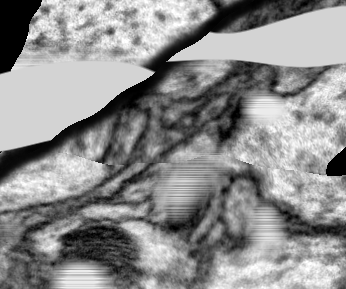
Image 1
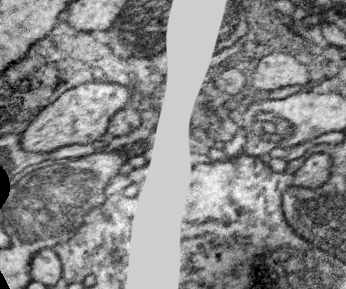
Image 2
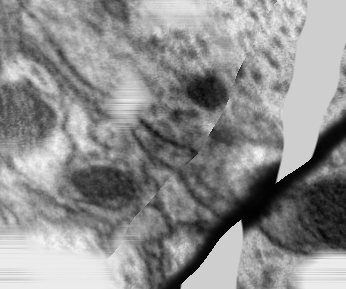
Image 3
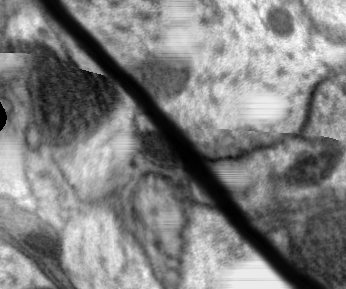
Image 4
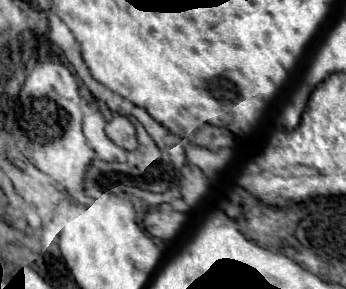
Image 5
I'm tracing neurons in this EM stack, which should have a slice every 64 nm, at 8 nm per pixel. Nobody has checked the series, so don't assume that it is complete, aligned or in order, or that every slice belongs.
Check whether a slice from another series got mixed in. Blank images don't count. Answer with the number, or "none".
2

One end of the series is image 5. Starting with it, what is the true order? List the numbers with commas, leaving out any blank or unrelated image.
5, 3, 1, 4

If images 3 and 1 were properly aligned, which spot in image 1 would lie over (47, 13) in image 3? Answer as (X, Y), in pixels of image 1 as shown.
(4, 199)

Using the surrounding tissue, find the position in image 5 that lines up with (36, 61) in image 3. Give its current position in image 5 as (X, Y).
(61, 66)

